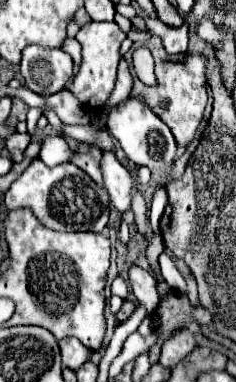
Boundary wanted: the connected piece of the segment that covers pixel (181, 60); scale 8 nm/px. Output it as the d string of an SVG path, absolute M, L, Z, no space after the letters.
M153 35L151 39L147 39L145 43L133 43L133 47L123 55L133 71L133 63L131 63L131 53L133 49L145 45L147 49L151 49L153 57L155 57L155 75L157 75L157 83L155 85L143 85L137 75L135 75L135 85L131 91L131 97L141 99L143 103L147 103L147 107L163 121L167 123L167 127L171 129L171 133L177 139L179 147L187 147L201 123L203 111L205 111L205 103L207 103L207 59L203 55L191 55L191 53L181 53L181 55L171 55L165 51L161 37Z

